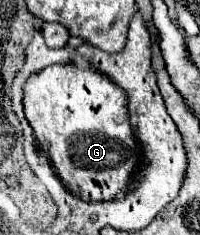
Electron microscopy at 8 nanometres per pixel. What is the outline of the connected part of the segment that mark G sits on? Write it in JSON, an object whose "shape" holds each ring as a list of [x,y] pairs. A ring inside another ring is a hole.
{"shape":[[[52,64],[32,74],[22,90],[24,114],[32,126],[34,138],[40,150],[48,156],[56,176],[72,194],[86,202],[104,202],[110,200],[110,190],[128,190],[138,168],[138,148],[134,144],[134,132],[128,120],[126,92],[120,86],[114,86],[110,78],[86,66]]]}

